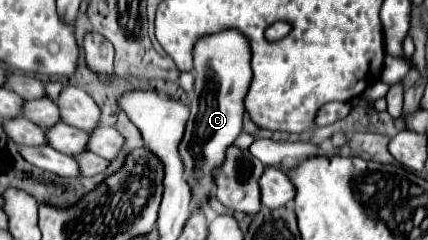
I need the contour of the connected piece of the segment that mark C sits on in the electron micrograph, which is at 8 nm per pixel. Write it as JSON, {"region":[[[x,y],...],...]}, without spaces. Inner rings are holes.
{"region":[[[237,29],[197,39],[193,47],[193,75],[195,87],[191,91],[191,117],[179,153],[185,163],[185,179],[193,187],[193,203],[205,205],[213,191],[213,169],[223,163],[227,145],[231,145],[241,133],[245,93],[253,79],[249,39]]]}

